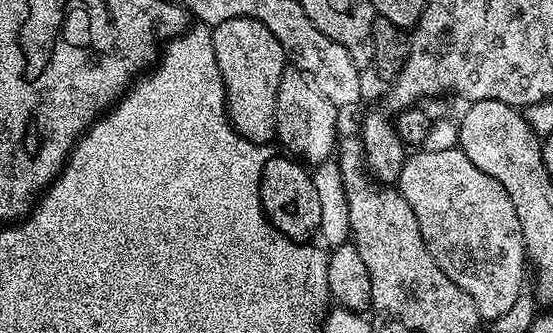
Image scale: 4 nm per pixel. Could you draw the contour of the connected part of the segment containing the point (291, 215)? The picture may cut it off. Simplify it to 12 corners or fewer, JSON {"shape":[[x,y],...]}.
{"shape":[[287,155],[262,168],[262,209],[291,241],[310,242],[321,203],[310,170]]}

